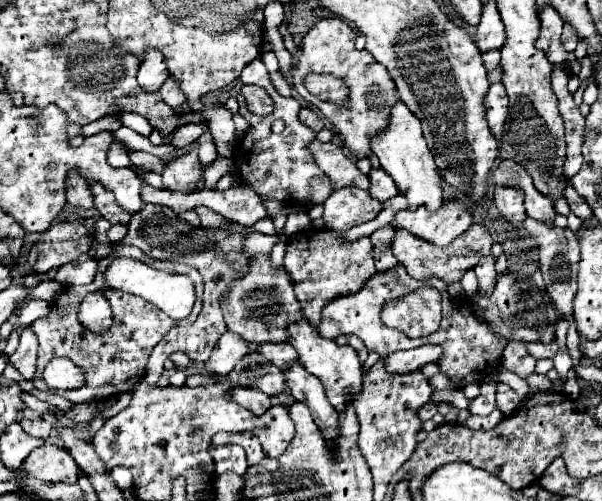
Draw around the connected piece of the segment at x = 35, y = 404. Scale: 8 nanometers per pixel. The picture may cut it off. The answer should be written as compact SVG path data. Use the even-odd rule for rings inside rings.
M21 392L21 399L26 403L26 406L29 407L30 409L43 414L45 412L54 412L56 413L57 411L55 410L54 407L52 407L50 404L39 400L37 397L29 397L29 394L26 392Z

